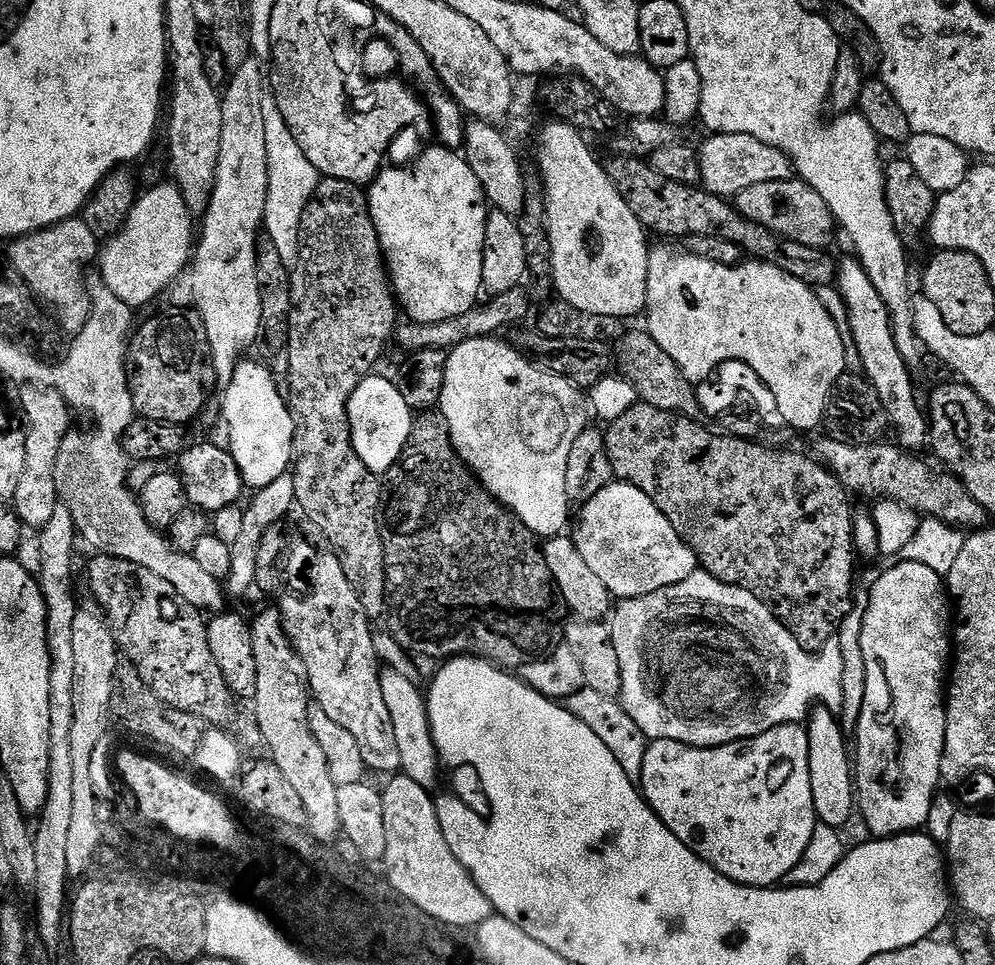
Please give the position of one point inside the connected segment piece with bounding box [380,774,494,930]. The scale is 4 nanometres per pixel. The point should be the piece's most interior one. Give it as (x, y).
(421, 868)

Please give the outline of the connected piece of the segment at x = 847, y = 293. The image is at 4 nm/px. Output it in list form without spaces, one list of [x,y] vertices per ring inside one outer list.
[[[851,259],[839,261],[835,282],[835,287],[839,288],[844,299],[844,308],[848,312],[847,331],[850,333],[851,347],[858,350],[862,375],[874,386],[888,415],[891,431],[896,431],[895,443],[906,452],[923,453],[923,448],[927,449],[930,444],[930,425],[922,402],[916,398],[916,390],[912,386],[913,371],[902,358],[902,354],[898,354],[886,302],[878,298],[878,290],[874,290],[874,282],[870,282],[859,259]]]

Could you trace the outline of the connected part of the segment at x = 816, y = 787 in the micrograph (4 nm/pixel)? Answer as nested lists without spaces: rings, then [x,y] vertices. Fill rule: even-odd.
[[[823,706],[813,707],[807,721],[810,742],[810,790],[814,794],[814,810],[819,823],[840,830],[851,818],[858,800],[854,795],[854,764],[850,759],[850,744],[840,726],[837,713]]]

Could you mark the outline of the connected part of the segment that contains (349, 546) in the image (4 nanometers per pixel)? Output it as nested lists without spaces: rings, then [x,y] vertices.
[[[321,179],[320,187],[312,195],[312,200],[306,206],[302,214],[300,223],[300,258],[296,261],[296,267],[291,269],[292,277],[292,309],[290,310],[290,390],[286,394],[286,403],[289,412],[294,417],[294,488],[296,490],[296,504],[305,512],[307,523],[318,526],[322,534],[328,540],[328,545],[334,550],[346,578],[350,578],[350,586],[354,586],[354,594],[358,594],[358,602],[362,602],[362,610],[366,610],[369,621],[376,622],[376,619],[385,615],[388,606],[388,575],[384,565],[384,543],[380,537],[380,517],[378,513],[382,508],[382,484],[377,473],[371,472],[358,458],[358,450],[354,450],[352,441],[352,422],[350,419],[350,405],[354,390],[366,379],[373,375],[376,363],[380,360],[380,355],[384,352],[384,343],[393,339],[398,327],[396,312],[398,316],[398,301],[392,291],[390,277],[384,262],[384,252],[380,248],[378,230],[374,226],[371,214],[368,213],[368,198],[365,189],[359,184],[351,184],[345,180]]]

